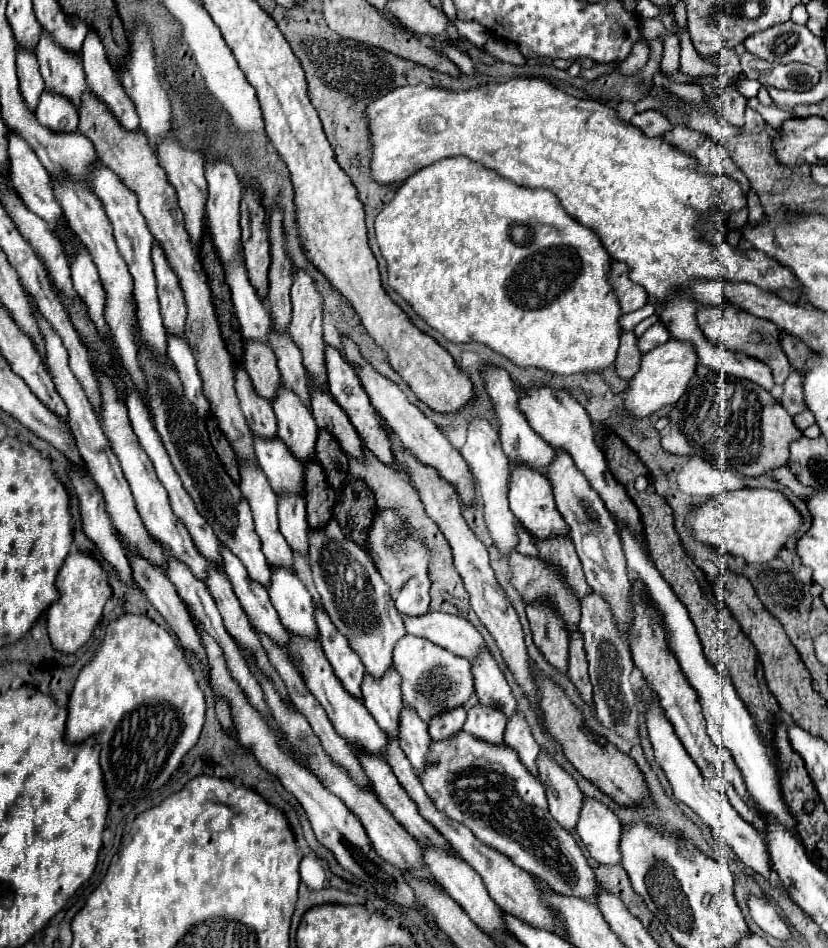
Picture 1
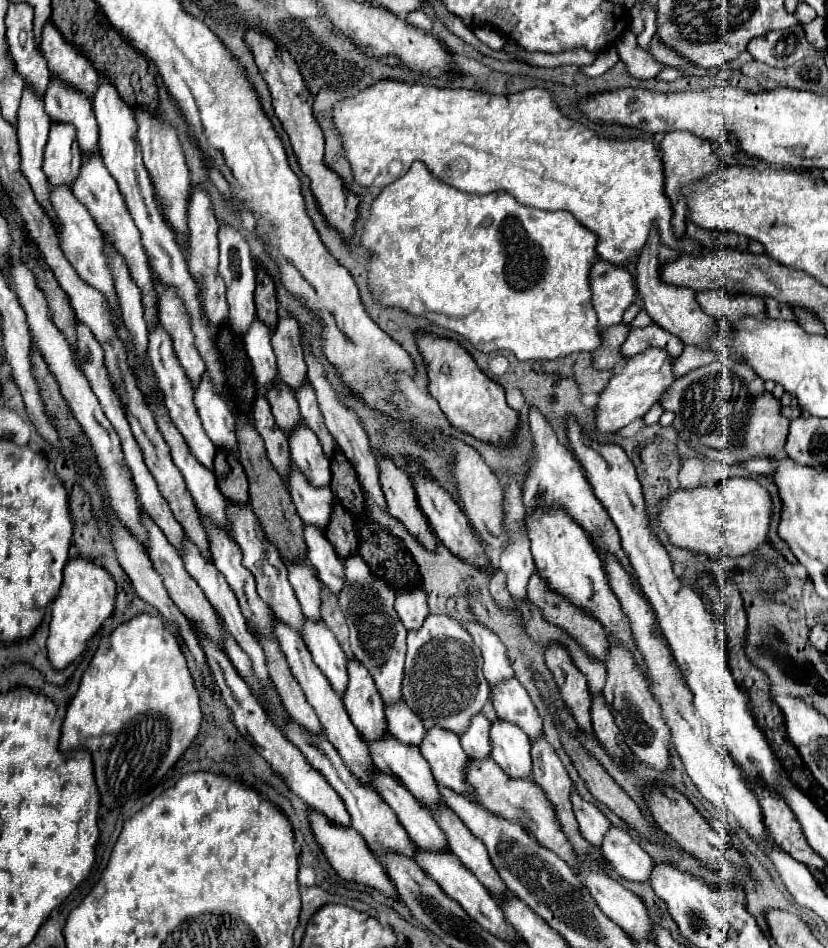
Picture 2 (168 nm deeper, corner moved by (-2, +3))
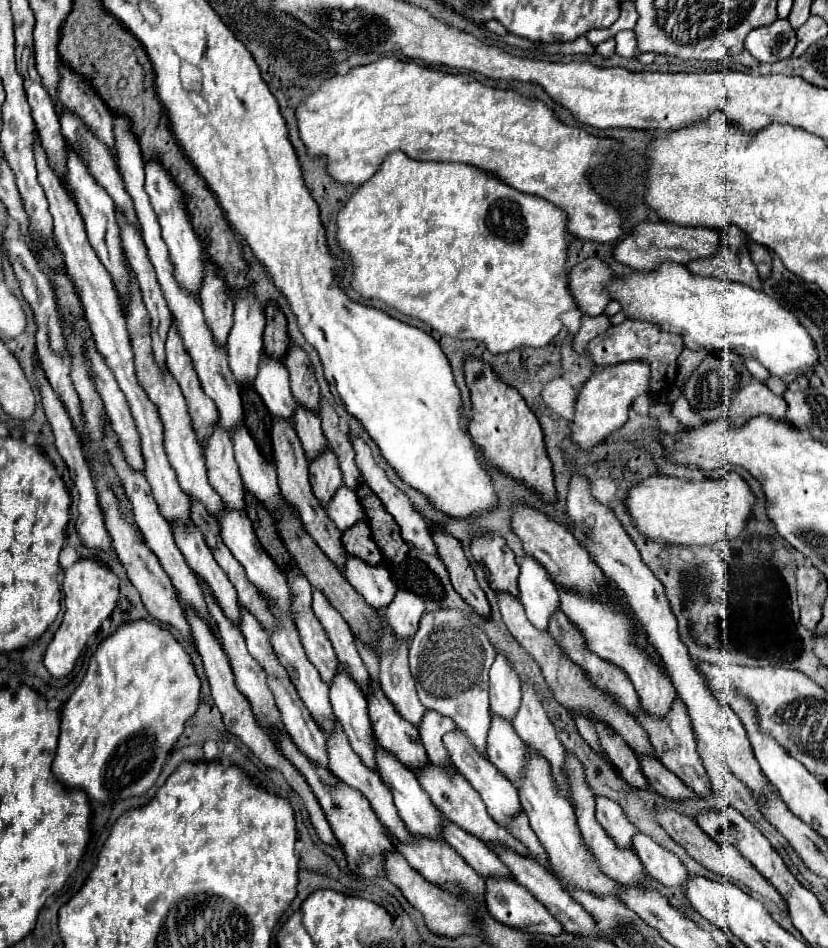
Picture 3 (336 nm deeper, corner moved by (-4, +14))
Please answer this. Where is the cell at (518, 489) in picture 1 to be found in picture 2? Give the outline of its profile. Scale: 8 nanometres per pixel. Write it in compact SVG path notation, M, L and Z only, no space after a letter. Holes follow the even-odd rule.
M540 509L532 517L526 517L526 521L528 521L528 537L532 541L532 555L534 555L540 579L544 579L550 591L562 595L574 607L582 609L588 617L596 619L604 627L604 633L612 633L612 637L616 637L616 641L620 641L624 649L632 653L632 659L636 661L636 649L632 649L632 635L628 633L628 625L624 625L624 613L620 613L620 601L616 601L616 597L608 589L608 577L604 573L604 563L600 555L596 553L596 549L592 547L592 541L584 533L584 529L574 525L572 519L562 509Z

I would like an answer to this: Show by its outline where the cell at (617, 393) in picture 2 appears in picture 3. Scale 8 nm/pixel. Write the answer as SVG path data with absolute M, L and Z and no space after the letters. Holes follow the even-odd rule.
M630 360L620 362L616 366L608 366L606 370L596 372L580 390L576 400L576 414L572 424L572 440L582 448L592 448L616 428L622 428L628 420L628 410L632 402L648 392L650 382L650 366L648 362Z

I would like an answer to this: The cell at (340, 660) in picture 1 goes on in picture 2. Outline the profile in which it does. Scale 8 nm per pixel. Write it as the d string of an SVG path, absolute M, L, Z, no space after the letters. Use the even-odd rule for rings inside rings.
M348 661L348 677L350 683L344 695L344 707L352 723L360 729L366 741L382 739L388 735L388 725L376 683L360 661Z

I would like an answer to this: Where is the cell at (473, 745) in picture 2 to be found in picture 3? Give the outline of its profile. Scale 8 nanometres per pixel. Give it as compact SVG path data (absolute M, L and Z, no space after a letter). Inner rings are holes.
M498 714L490 716L490 730L486 738L488 760L512 782L520 780L524 764L524 742L514 732L512 724Z

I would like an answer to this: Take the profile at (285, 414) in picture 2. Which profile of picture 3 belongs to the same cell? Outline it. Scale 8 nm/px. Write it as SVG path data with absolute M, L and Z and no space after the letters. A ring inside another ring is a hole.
M296 404L292 420L294 420L294 430L296 430L300 442L306 450L306 456L310 460L316 454L320 454L322 450L326 450L326 438L324 438L322 428L320 428L320 418L316 414L312 414L310 408Z

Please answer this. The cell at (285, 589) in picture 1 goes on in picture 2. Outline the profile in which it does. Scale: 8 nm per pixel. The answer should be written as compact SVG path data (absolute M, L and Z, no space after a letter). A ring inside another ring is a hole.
M306 619L302 635L304 635L308 651L312 653L314 663L326 675L332 689L340 697L344 697L344 687L348 687L348 669L346 669L348 661L346 661L342 647L338 645L334 633L322 621L314 623L314 621Z

